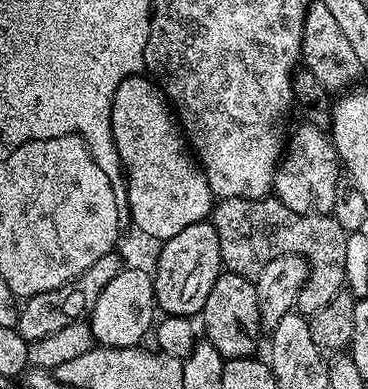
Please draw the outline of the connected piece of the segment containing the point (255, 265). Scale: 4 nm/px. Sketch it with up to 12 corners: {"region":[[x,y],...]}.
{"region":[[226,198],[210,213],[223,267],[255,278],[279,255],[330,248],[331,216]]}

